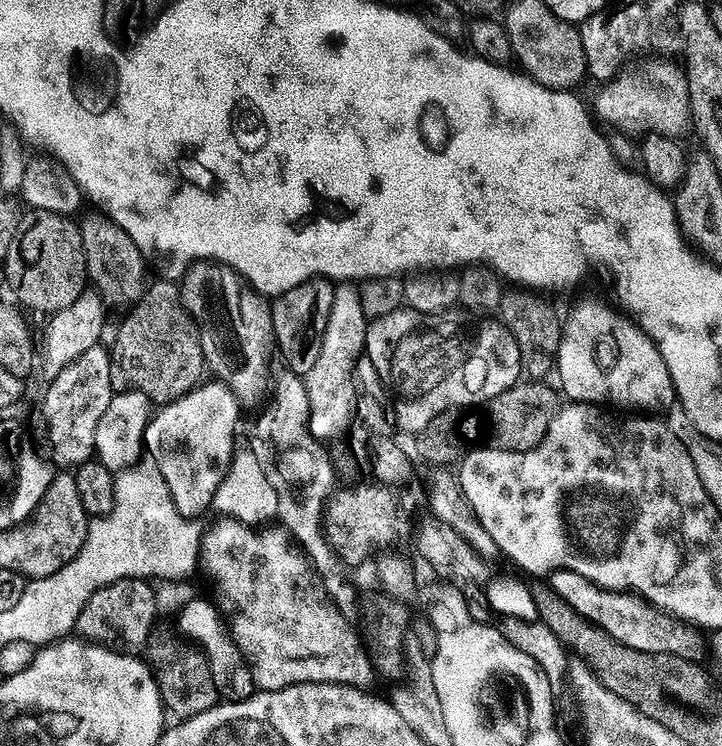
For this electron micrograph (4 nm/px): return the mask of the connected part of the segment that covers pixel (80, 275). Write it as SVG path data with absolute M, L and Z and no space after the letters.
M54 212L40 214L21 231L18 251L7 261L8 284L13 294L28 307L47 314L81 299L85 295L84 284L89 283L88 255L84 252L81 225L67 218Z

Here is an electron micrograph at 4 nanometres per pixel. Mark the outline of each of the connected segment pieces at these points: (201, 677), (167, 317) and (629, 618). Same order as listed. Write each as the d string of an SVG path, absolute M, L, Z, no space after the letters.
M153 635L146 645L146 660L156 679L165 709L171 715L173 712L176 718L187 718L214 707L218 703L218 693L214 686L211 664L203 651L195 643L180 640L175 640L172 636Z
M163 278L157 281L157 284L149 283L144 295L131 305L132 313L125 318L116 336L114 364L119 375L120 372L124 375L129 389L141 392L153 405L163 406L197 387L205 379L206 365L200 331L184 309L179 287Z
M561 569L550 576L552 589L568 605L573 606L578 614L602 630L606 630L612 638L634 650L644 653L668 653L687 660L701 661L706 652L705 633L695 625L679 621L667 612L653 607L645 598L623 589L598 587L590 582L590 578L582 578L582 574Z

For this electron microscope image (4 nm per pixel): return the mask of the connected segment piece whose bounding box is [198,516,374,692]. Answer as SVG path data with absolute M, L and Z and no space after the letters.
M221 517L220 521L214 523L209 529L206 528L201 535L198 566L201 573L204 572L205 576L212 582L213 590L220 595L218 608L226 617L226 624L230 629L231 643L236 644L240 648L244 659L252 667L252 677L257 689L265 692L276 692L278 689L285 688L286 686L313 684L314 682L322 682L323 684L349 684L355 688L367 689L369 687L368 683L374 680L374 673L370 658L368 657L368 651L365 648L365 641L363 639L360 640L359 634L352 629L352 624L348 621L351 619L332 603L332 597L324 591L323 583L317 578L310 558L299 548L299 545L293 540L288 529L278 524L272 524L261 527L256 531L253 527L243 524L240 520L233 517Z

